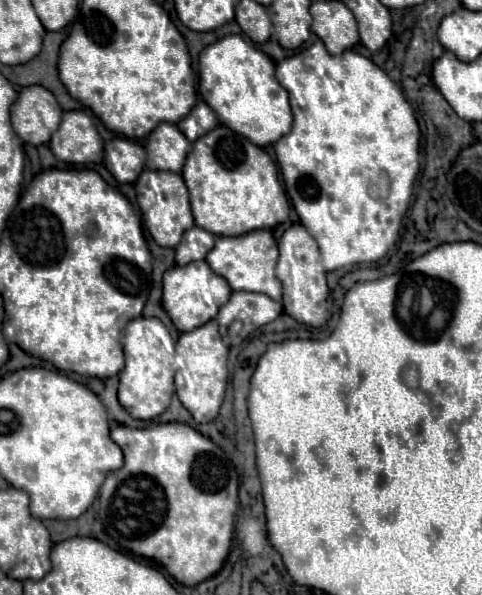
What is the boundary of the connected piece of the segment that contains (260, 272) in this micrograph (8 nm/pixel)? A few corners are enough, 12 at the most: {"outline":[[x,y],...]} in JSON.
{"outline":[[270,231],[218,237],[206,261],[232,289],[282,301]]}

